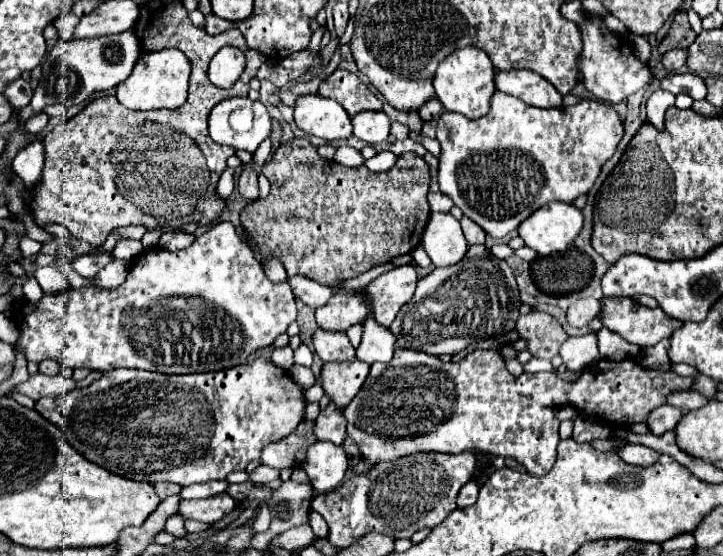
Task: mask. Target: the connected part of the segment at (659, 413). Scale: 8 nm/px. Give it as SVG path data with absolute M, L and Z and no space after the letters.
M664 405L664 407L658 407L656 411L652 411L652 415L648 417L648 427L650 427L650 433L654 435L664 435L666 431L674 431L678 421L682 417L682 411L672 407L672 405Z

